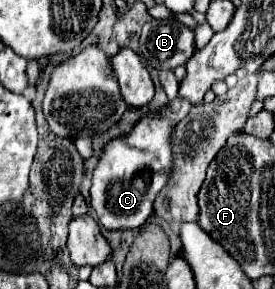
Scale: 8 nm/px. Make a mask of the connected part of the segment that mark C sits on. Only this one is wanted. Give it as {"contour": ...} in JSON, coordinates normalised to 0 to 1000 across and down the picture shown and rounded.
{"contour":[[[658,349],[658,370],[644,384],[607,370],[585,391],[535,398],[484,439],[484,453],[462,474],[411,481],[375,516],[375,536],[360,543],[360,564],[353,564],[345,599],[338,599],[338,640],[331,640],[331,675],[324,675],[324,709],[338,716],[338,730],[353,744],[353,772],[367,785],[382,785],[396,799],[433,799],[433,792],[513,792],[535,772],[535,758],[556,737],[556,696],[564,696],[571,668],[593,654],[593,640],[615,619],[615,592],[622,592],[622,460],[636,446],[636,433],[680,398],[687,370],[695,363],[680,349]]]}

